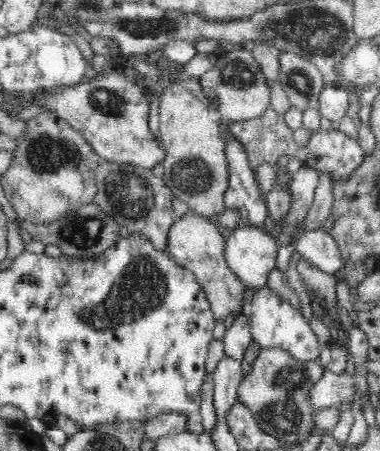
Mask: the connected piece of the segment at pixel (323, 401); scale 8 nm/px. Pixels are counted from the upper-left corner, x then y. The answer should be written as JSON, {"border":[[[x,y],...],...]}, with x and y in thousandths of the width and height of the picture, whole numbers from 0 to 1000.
{"border":[[[855,820],[842,840],[805,867],[811,907],[855,909],[887,902],[905,891],[921,891],[934,869],[934,843],[921,820],[876,827]]]}

